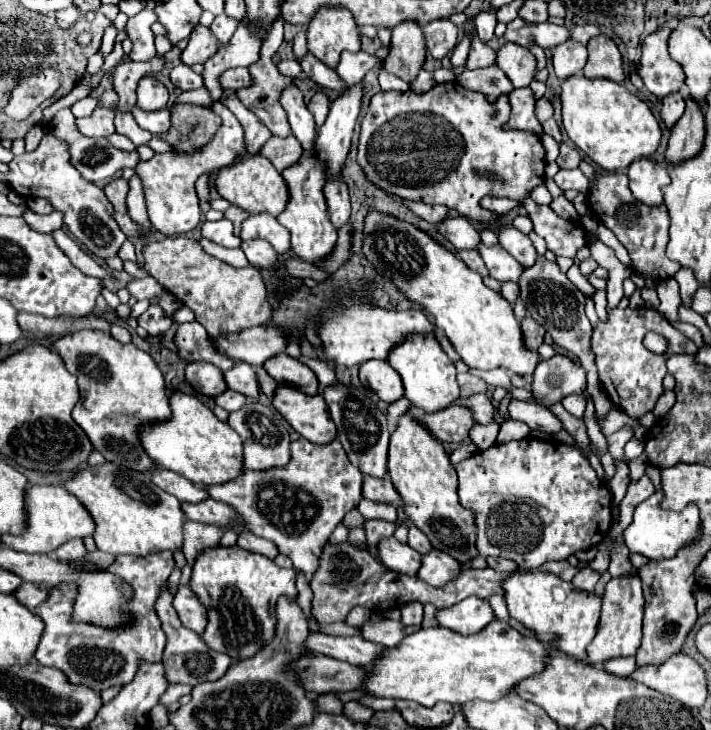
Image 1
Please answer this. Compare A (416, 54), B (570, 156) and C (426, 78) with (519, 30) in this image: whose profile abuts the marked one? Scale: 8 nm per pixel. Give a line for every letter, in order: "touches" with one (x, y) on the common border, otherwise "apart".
A: apart
B: apart
C: apart

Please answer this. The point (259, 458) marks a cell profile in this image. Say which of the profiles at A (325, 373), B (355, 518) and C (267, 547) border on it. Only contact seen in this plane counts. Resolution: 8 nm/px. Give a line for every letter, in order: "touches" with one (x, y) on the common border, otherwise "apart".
A: apart
B: apart
C: apart

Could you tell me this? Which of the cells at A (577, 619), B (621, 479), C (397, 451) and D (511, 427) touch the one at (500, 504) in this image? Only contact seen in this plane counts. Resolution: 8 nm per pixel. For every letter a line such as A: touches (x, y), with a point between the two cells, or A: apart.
A: touches (526, 570)
B: touches (610, 491)
C: touches (466, 508)
D: touches (513, 439)

